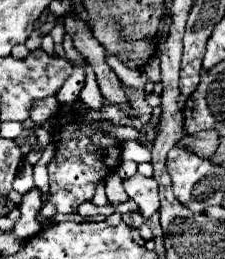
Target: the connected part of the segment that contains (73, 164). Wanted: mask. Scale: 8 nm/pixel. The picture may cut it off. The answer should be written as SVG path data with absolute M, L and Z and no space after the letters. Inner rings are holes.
M122 85L122 87L126 91L126 99L128 99L128 103L132 107L130 113L126 113L118 105L108 103L106 99L102 99L102 107L98 111L92 111L92 109L84 107L86 113L80 115L78 109L72 107L66 113L58 111L54 115L54 147L56 147L56 155L48 163L48 175L50 175L50 183L52 183L50 203L56 205L58 213L78 213L78 207L84 201L92 201L92 197L96 193L96 185L100 181L106 181L106 177L110 173L114 173L118 169L118 165L122 163L122 159L120 159L122 141L108 135L100 127L92 127L90 123L110 121L114 125L128 125L128 127L134 127L134 129L140 131L150 121L152 107L146 103L146 93L142 89L132 89L132 87L126 87L126 85Z

